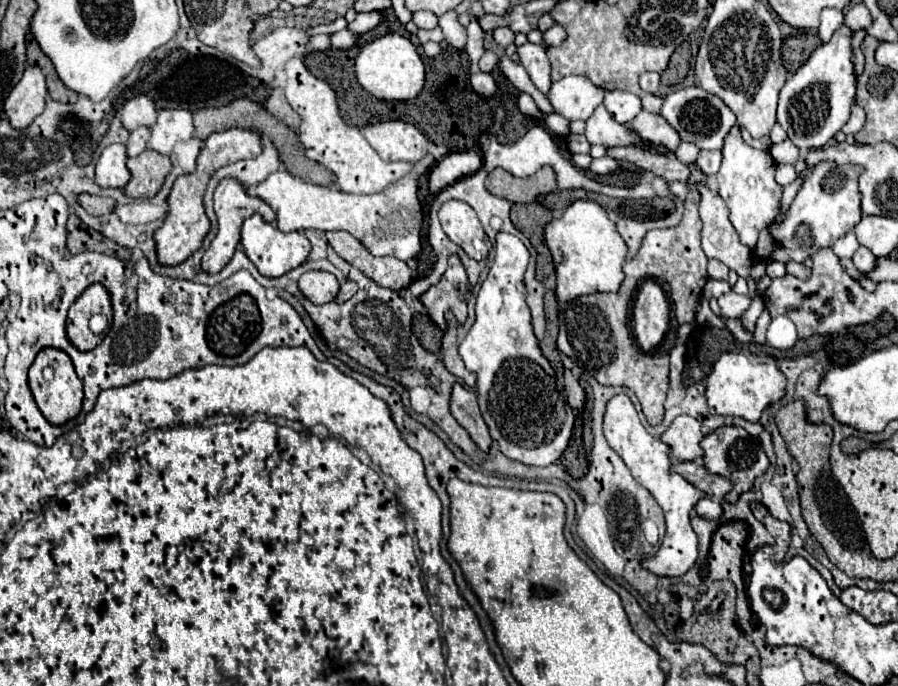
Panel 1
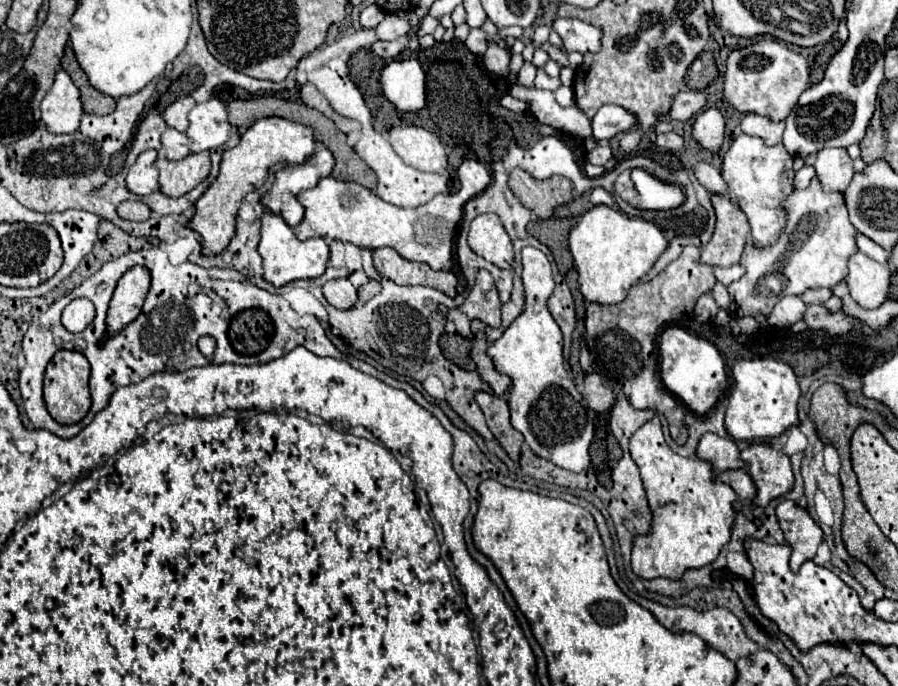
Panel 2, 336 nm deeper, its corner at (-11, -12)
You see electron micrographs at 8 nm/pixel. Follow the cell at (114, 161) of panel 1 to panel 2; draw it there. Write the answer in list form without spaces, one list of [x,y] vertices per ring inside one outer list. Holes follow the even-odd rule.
[[[145,150],[137,162],[131,166],[129,174],[127,174],[127,188],[139,196],[145,194],[153,194],[155,190],[159,190],[159,182],[157,182],[157,168],[155,168],[155,160],[157,160],[157,152],[155,150]]]

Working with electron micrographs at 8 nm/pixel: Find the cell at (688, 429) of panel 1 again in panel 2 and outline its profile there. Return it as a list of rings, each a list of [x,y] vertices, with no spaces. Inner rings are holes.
[[[705,434],[697,446],[697,456],[707,460],[715,470],[735,470],[747,468],[747,462],[741,460],[735,440],[721,438],[717,434]]]

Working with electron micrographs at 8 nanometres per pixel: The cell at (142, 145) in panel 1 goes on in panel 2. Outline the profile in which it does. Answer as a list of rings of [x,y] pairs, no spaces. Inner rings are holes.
[[[167,128],[161,136],[163,148],[167,152],[167,160],[183,160],[185,156],[189,156],[189,138],[185,136],[185,132],[177,132],[175,128]]]

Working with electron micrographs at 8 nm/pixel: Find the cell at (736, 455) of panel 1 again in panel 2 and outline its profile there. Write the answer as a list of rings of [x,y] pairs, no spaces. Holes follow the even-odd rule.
[[[753,444],[741,452],[741,458],[749,464],[749,474],[755,480],[757,496],[755,506],[767,506],[771,500],[787,494],[795,480],[791,472],[789,456],[767,444]]]

